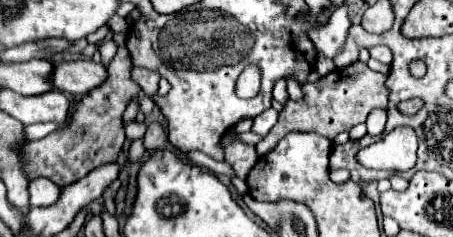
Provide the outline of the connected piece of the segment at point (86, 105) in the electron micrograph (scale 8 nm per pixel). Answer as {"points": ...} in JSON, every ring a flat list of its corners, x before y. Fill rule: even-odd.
{"points":[[114,33,112,39,118,45,118,51,108,65,108,77,102,85,98,85,96,89,86,93,80,101,76,101,76,105,72,107,70,125,66,129,50,133,48,137,44,137,40,141,28,141,26,145,20,147,30,181,36,177,48,177,58,187,64,187,64,185,70,185,70,183,86,177,92,169,96,169,104,163,116,161,116,157,122,149,122,143,126,139,126,137,122,137,122,133,124,133,122,113,126,109,126,101,134,99,138,95,140,87,130,75,132,61,130,61,128,49,126,49,126,35]]}

